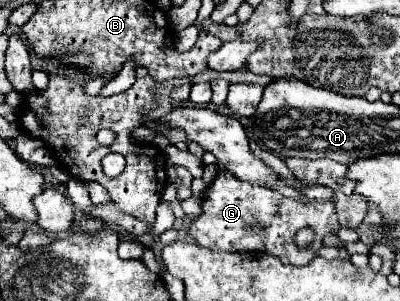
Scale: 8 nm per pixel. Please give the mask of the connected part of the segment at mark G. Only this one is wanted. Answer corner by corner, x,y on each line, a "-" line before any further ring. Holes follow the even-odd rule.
219,172
211,186
203,194
203,214
191,222
189,234
211,250
225,252
265,252
277,256
285,264
307,264
317,256
321,248
321,238
325,234
335,234
339,222
335,220
335,206
327,202
301,202
279,194
277,190
267,190
263,186
251,186
237,180
229,172
-
301,228
311,228
315,232
313,242
307,248
295,244
295,236

